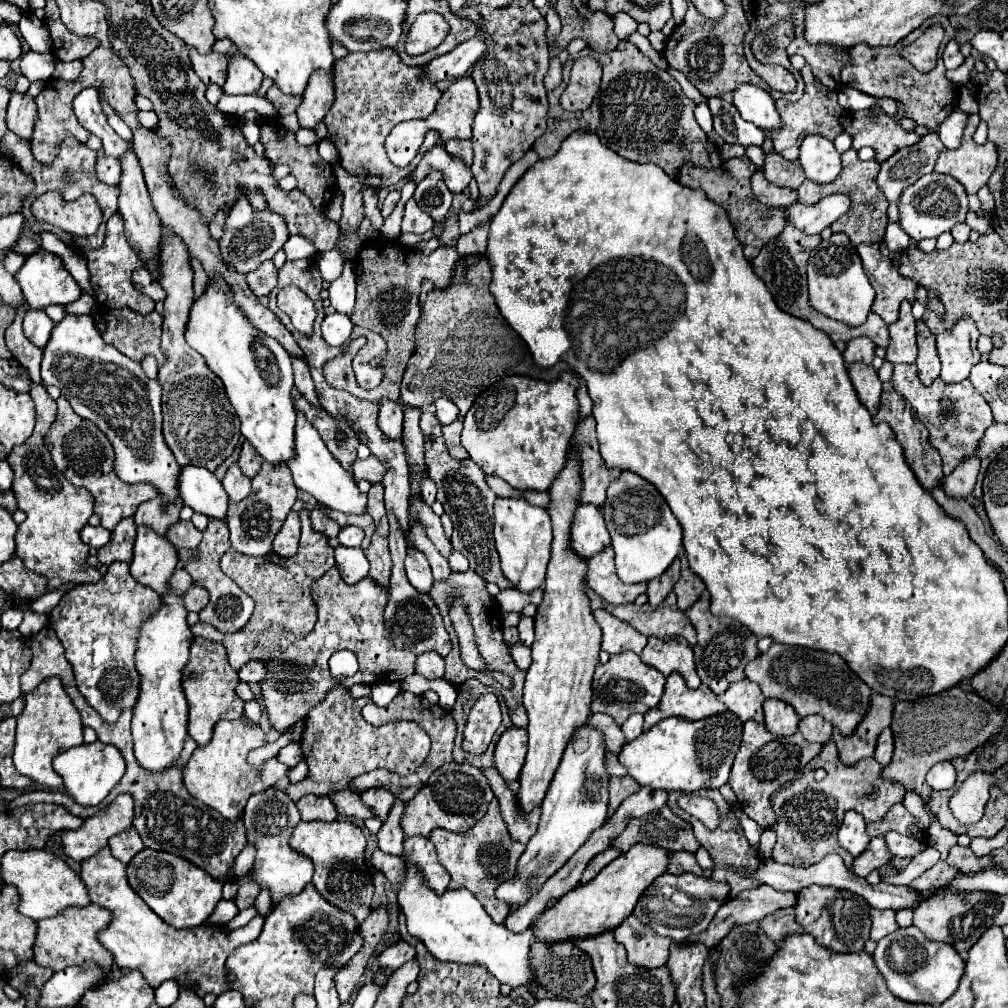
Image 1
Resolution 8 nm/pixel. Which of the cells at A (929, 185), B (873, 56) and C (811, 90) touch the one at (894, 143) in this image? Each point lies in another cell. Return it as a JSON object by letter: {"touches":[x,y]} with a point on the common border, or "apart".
{"A":"apart","B":{"touches":[903,107]},"C":{"touches":[844,121]}}

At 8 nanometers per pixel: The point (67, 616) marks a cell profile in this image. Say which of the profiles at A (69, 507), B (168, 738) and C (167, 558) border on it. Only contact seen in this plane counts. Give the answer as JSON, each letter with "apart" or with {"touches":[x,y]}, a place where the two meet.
{"A":{"touches":[89,582]},"B":{"touches":[136,649]},"C":{"touches":[141,583]}}

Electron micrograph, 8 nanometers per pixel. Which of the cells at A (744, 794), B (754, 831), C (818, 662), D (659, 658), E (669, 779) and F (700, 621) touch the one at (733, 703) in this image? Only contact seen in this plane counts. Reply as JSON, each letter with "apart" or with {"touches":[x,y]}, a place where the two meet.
{"A":{"touches":[754,720]},"B":"apart","C":{"touches":[757,685]},"D":"apart","E":{"touches":[736,715]},"F":{"touches":[730,685]}}

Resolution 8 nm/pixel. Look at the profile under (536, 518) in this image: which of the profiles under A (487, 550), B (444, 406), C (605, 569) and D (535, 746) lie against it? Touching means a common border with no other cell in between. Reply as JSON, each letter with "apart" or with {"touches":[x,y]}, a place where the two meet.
{"A":{"touches":[495,546]},"B":"apart","C":"apart","D":{"touches":[550,545]}}

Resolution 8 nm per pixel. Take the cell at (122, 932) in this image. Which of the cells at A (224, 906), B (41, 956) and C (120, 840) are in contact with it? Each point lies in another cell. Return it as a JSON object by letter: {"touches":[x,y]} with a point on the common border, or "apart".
{"A":{"touches":[214,924]},"B":{"touches":[103,928]},"C":{"touches":[115,857]}}

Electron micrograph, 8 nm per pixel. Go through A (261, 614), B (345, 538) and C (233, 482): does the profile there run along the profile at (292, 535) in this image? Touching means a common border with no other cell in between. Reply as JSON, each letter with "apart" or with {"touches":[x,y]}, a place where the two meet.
{"A":{"touches":[298,541]},"B":"apart","C":"apart"}

